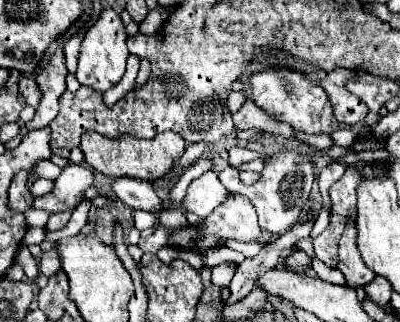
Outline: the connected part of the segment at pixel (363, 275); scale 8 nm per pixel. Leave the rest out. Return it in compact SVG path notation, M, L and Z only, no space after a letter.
M348 223L348 229L344 231L342 239L340 239L340 265L338 269L346 275L346 285L348 287L364 287L368 285L376 273L372 273L372 269L368 269L368 265L364 265L360 251L356 247L356 227L354 223Z

